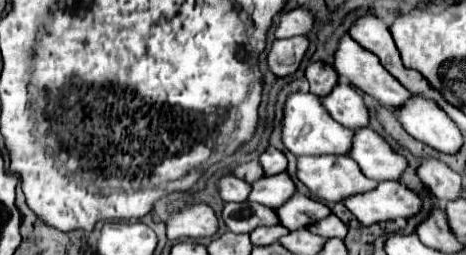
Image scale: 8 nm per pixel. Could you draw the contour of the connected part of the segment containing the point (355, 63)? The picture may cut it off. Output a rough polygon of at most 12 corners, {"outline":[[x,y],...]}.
{"outline":[[345,35],[333,67],[385,109],[411,93]]}

